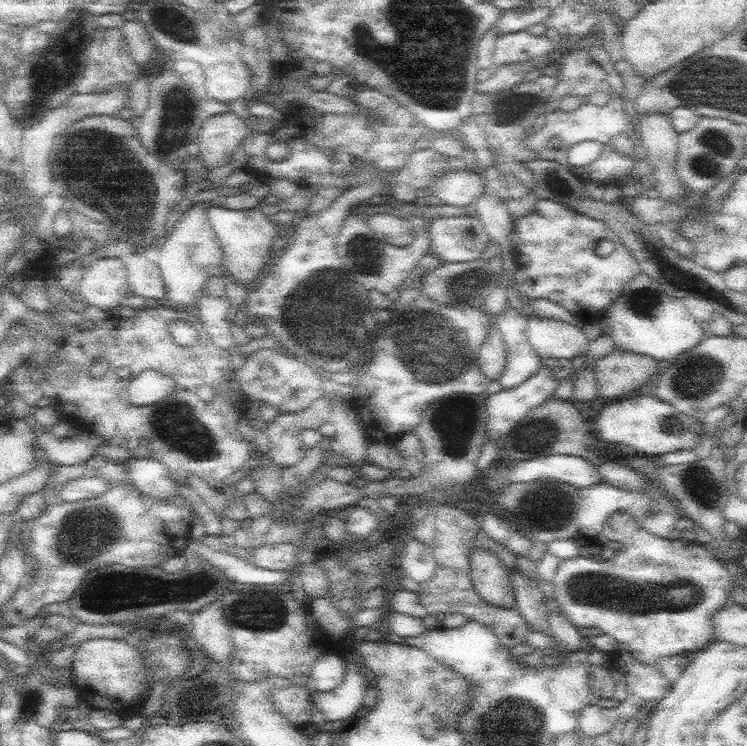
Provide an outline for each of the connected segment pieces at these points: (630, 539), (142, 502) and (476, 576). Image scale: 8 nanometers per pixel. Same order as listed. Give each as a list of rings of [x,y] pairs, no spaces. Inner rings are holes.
[[[617,512],[617,514],[611,514],[605,524],[603,524],[603,534],[607,538],[607,542],[619,542],[623,544],[623,550],[617,552],[617,556],[613,560],[597,560],[595,558],[595,552],[583,552],[579,554],[577,558],[565,558],[565,560],[559,560],[557,564],[557,570],[555,570],[555,576],[553,576],[553,582],[547,586],[547,590],[555,592],[555,600],[553,604],[563,608],[565,610],[565,616],[571,620],[571,624],[575,626],[581,626],[581,628],[599,628],[603,634],[609,634],[613,636],[617,642],[625,642],[629,646],[629,652],[633,654],[633,658],[637,658],[639,662],[643,664],[651,664],[651,662],[657,662],[659,658],[665,658],[665,656],[673,656],[673,654],[687,654],[687,656],[693,656],[695,652],[703,650],[705,646],[709,646],[713,640],[715,640],[715,632],[711,630],[711,616],[713,612],[717,612],[721,608],[721,604],[731,596],[731,580],[729,580],[729,572],[725,568],[725,562],[721,556],[713,556],[713,550],[711,546],[701,546],[697,542],[689,542],[689,540],[671,540],[671,538],[659,538],[647,530],[641,530],[639,522],[631,518],[631,514],[625,514],[625,512]]]
[[[91,458],[79,466],[59,466],[47,480],[43,492],[45,510],[29,522],[31,526],[31,552],[39,562],[39,568],[29,574],[29,582],[21,584],[3,618],[15,626],[39,616],[41,608],[49,604],[69,602],[73,592],[81,586],[85,574],[97,566],[123,564],[127,568],[163,566],[167,558],[183,554],[187,540],[191,538],[191,508],[179,502],[157,502],[151,496],[139,494],[139,490],[127,482],[125,466],[105,458]],[[105,476],[111,480],[111,490],[99,498],[85,502],[67,502],[65,486],[69,480]]]
[[[475,548],[471,554],[471,584],[483,602],[499,610],[515,606],[515,592],[505,564],[483,548]]]

